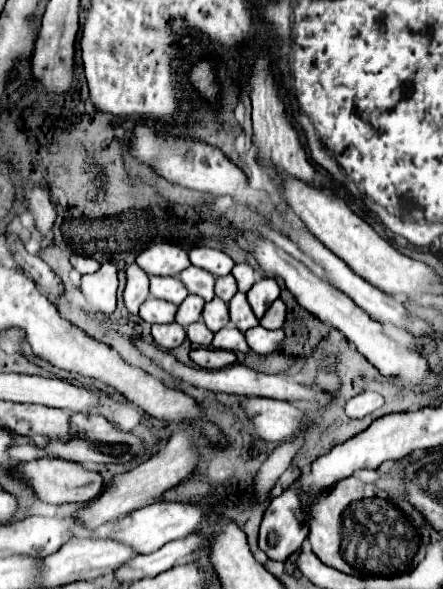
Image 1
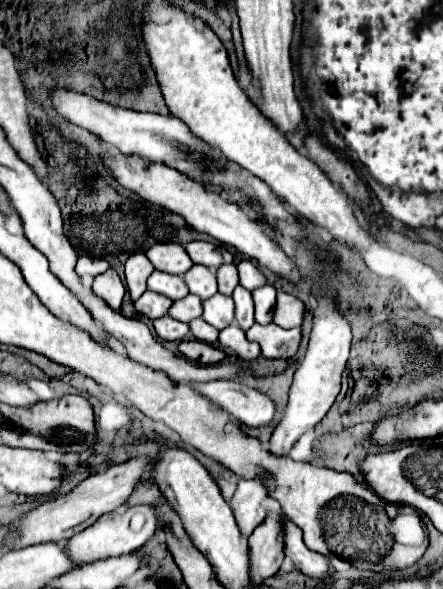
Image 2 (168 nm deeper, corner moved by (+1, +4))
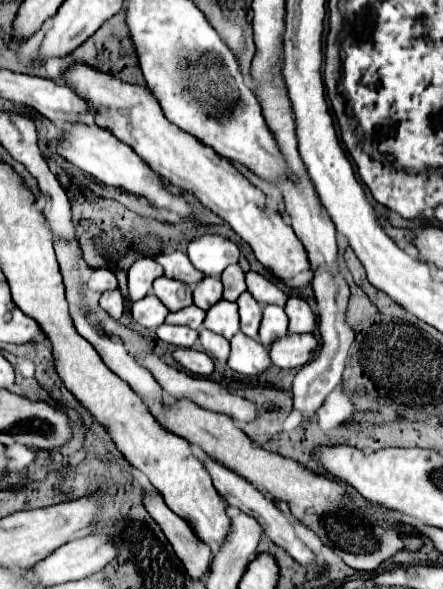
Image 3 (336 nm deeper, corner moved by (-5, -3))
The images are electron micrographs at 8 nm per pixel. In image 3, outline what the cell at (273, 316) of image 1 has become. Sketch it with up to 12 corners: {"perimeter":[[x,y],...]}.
{"perimeter":[[299,297],[287,301],[289,333],[313,333],[315,315]]}

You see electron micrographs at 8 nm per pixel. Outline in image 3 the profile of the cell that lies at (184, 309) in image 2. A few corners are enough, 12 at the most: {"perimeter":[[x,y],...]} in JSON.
{"perimeter":[[189,305],[169,313],[165,323],[199,329],[205,311]]}

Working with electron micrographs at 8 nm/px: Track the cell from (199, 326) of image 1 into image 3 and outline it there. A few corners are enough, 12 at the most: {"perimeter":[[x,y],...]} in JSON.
{"perimeter":[[203,329],[199,333],[207,355],[227,363],[229,341]]}

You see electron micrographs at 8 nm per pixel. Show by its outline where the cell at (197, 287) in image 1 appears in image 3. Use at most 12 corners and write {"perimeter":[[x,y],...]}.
{"perimeter":[[205,277],[193,289],[193,303],[207,311],[221,301],[221,281]]}

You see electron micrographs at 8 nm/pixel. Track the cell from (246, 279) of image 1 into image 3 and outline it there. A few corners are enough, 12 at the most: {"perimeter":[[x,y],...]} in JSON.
{"perimeter":[[249,271],[247,291],[261,305],[285,307],[287,295],[269,279]]}

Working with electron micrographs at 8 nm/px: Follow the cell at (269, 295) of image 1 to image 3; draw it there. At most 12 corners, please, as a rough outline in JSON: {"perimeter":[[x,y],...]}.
{"perimeter":[[277,305],[263,309],[259,329],[265,347],[287,335],[287,315]]}

